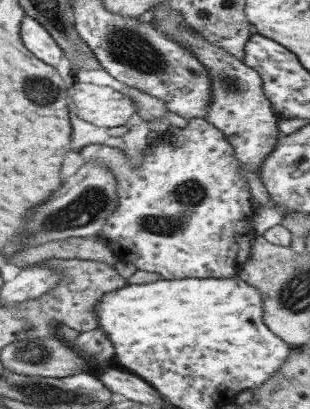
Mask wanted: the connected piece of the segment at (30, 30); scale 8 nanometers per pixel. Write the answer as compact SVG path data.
M29 16L21 24L21 38L25 48L29 48L37 58L41 58L41 61L53 68L56 68L64 57L60 46L45 27Z

